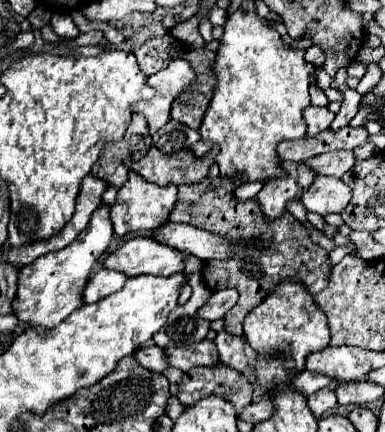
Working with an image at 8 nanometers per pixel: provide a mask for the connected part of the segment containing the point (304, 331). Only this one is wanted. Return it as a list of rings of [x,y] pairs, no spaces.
[[[285,280],[281,282],[257,308],[253,308],[245,318],[245,338],[249,346],[263,356],[279,356],[281,360],[293,360],[295,370],[305,370],[305,358],[311,352],[327,348],[331,332],[327,328],[325,314],[315,306],[313,296],[303,284]]]

